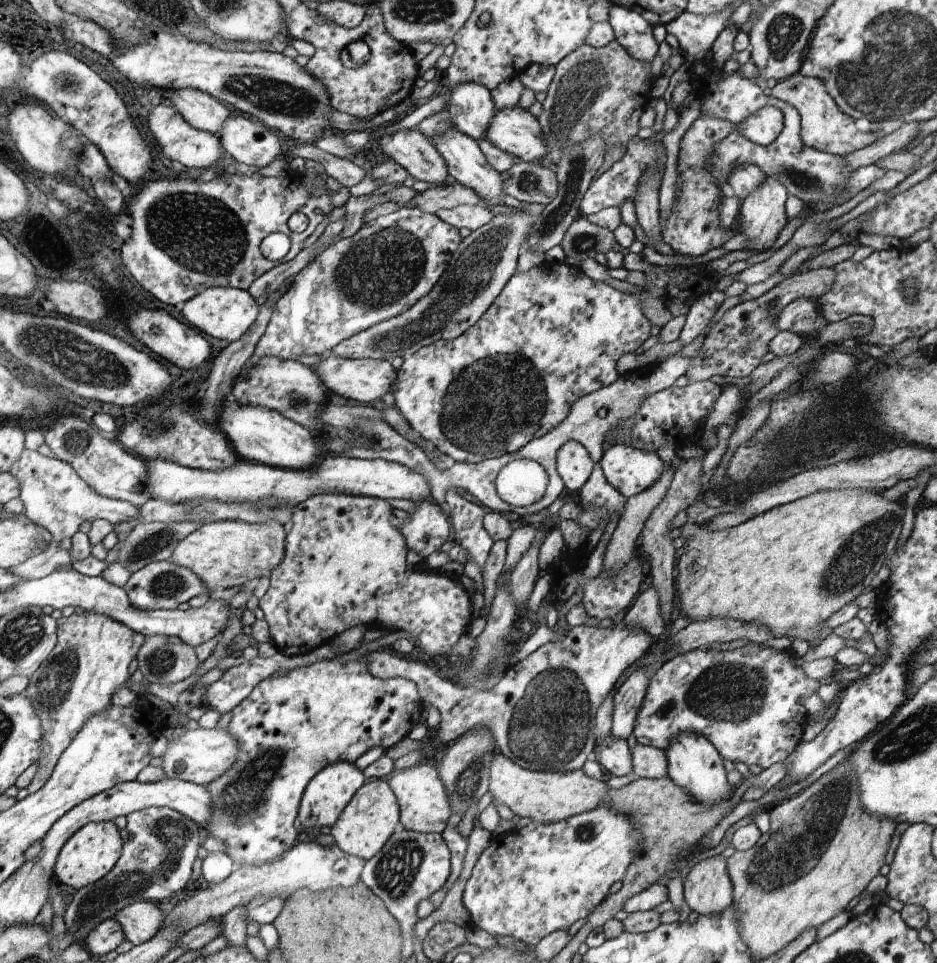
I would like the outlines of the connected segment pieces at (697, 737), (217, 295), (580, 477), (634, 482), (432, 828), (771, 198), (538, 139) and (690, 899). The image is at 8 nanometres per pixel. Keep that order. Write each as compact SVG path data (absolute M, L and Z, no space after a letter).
M682 732L672 740L670 748L666 750L668 759L668 776L684 788L700 804L718 804L720 800L728 798L730 786L726 782L726 770L718 749L706 736L694 732Z
M210 287L184 303L182 316L190 326L194 326L199 332L214 336L218 340L228 340L231 343L238 340L240 336L244 335L244 332L248 331L248 328L252 327L252 324L255 324L256 316L258 316L258 304L248 290Z
M575 439L562 444L556 454L556 466L562 482L570 492L578 494L589 480L596 463L586 447Z
M630 444L613 445L601 456L598 464L607 481L626 498L640 495L652 487L666 468L656 452L632 448Z
M417 763L406 770L394 771L394 773L389 776L388 784L395 791L395 795L399 800L399 808L402 810L400 815L400 825L404 829L409 831L416 831L419 833L438 833L441 834L446 828L446 822L450 818L450 803L451 797L448 796L447 786L444 784L443 780L438 778L438 772L434 766L430 766L428 763Z
M764 174L764 182L756 188L755 192L752 192L752 195L746 196L740 202L737 220L742 236L752 242L750 248L747 248L748 250L766 250L776 242L780 230L786 224L784 202L787 198L787 188L784 188L784 184L780 184L778 178L770 178Z
M519 105L497 110L483 140L527 163L540 162L548 156L540 121Z
M721 854L698 861L688 872L683 887L686 904L700 915L720 914L735 902L728 860Z

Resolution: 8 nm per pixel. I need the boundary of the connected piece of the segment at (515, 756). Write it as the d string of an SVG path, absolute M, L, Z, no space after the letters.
M624 620L613 622L609 627L579 625L571 627L564 640L543 644L538 650L531 653L517 666L508 667L505 675L491 690L484 691L470 686L462 689L449 681L444 681L428 665L417 661L410 661L402 657L392 656L388 652L380 650L366 655L368 658L368 672L380 679L392 679L404 677L416 682L419 688L419 697L424 700L425 706L437 708L441 714L440 725L433 731L432 739L438 738L438 742L451 744L456 738L464 735L464 732L486 726L492 730L498 751L515 761L525 769L544 772L578 772L593 760L598 740L596 732L596 716L599 716L599 708L602 706L608 692L614 690L614 684L628 666L634 666L638 658L646 654L650 648L650 634L642 632L640 628L630 628Z

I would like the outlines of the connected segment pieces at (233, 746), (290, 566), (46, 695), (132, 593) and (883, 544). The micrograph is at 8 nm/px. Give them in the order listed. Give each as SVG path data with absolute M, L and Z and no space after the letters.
M227 728L206 730L179 730L172 737L172 744L168 744L166 754L162 756L162 766L168 779L193 782L198 785L210 784L216 778L226 774L239 754L240 740L232 736Z
M320 493L312 495L298 506L294 507L292 516L293 526L290 533L286 536L286 554L283 563L278 568L274 568L269 574L270 586L268 591L259 599L259 607L263 610L266 622L270 628L270 639L276 645L279 653L294 656L306 654L309 650L328 644L336 635L347 631L349 628L356 628L358 624L367 625L368 629L382 629L388 633L392 631L405 631L412 634L415 639L414 644L418 645L420 650L426 652L431 657L448 656L453 650L452 646L460 640L462 632L466 626L470 626L470 598L466 596L464 588L460 584L460 576L456 574L445 574L441 568L431 568L425 565L418 565L408 569L408 540L400 532L401 524L396 518L396 512L389 503L388 499L368 496L354 496L340 493Z
M85 610L84 614L73 613L57 620L56 646L50 652L50 656L40 664L40 668L29 678L29 685L22 692L35 705L35 711L43 722L43 754L38 760L38 770L27 787L29 793L36 792L48 782L60 755L83 730L84 724L87 724L92 716L111 706L112 694L120 686L128 684L128 680L132 680L133 672L130 664L139 655L140 648L144 646L147 638L148 636L142 636L139 632L128 628L128 625L106 614L96 614L94 611Z
M170 560L152 562L132 573L127 583L122 587L130 604L140 610L177 609L182 602L188 602L198 594L209 594L202 580L188 568L182 568Z
M854 488L816 491L814 494L762 512L762 514L750 518L750 520L738 526L728 527L720 531L710 532L703 525L697 525L690 521L680 528L680 537L686 540L683 546L684 552L678 560L678 578L676 578L675 586L678 590L677 602L679 600L681 606L680 616L686 616L688 620L692 621L708 620L708 618L732 618L732 620L746 622L746 624L764 624L776 637L787 636L792 640L798 638L798 640L809 642L809 646L815 648L816 644L820 642L820 633L822 628L825 627L824 622L845 604L854 601L854 598L864 593L867 590L866 588L870 587L870 582L874 580L874 576L880 572L880 568L886 564L886 560L893 554L902 530L905 511L906 506L903 499L886 499L882 490L879 492L866 488Z

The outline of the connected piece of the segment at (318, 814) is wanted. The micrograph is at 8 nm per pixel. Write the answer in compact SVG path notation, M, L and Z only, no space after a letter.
M330 763L311 780L304 791L298 820L300 826L303 829L307 826L332 826L343 814L344 808L359 792L359 788L364 786L364 782L366 782L364 774L354 766L354 763Z

